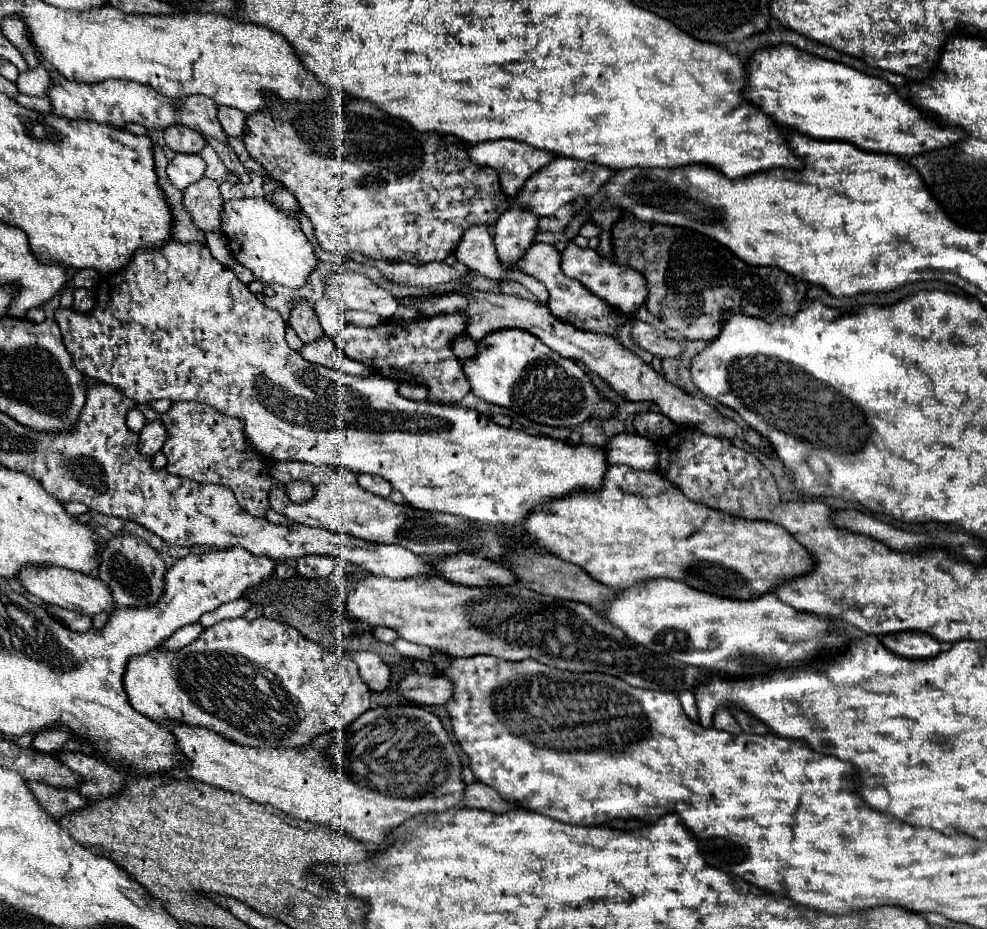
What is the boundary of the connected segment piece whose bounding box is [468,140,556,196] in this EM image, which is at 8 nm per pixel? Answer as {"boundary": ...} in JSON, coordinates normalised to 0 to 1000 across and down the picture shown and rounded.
{"boundary":[[[507,151],[507,153],[488,153],[488,155],[480,155],[474,159],[476,170],[486,177],[486,179],[496,179],[505,185],[507,192],[507,202],[513,211],[523,211],[525,205],[531,200],[531,196],[545,183],[549,183],[551,179],[555,179],[563,168],[555,161],[547,161],[541,157],[535,157],[531,153],[523,153],[523,151]]]}

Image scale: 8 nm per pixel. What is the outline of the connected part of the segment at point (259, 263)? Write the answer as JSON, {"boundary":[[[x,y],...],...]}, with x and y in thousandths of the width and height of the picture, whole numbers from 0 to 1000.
{"boundary":[[[267,211],[229,217],[225,226],[225,250],[233,260],[235,276],[270,306],[306,310],[324,284],[316,260],[304,245],[304,237],[288,230]]]}

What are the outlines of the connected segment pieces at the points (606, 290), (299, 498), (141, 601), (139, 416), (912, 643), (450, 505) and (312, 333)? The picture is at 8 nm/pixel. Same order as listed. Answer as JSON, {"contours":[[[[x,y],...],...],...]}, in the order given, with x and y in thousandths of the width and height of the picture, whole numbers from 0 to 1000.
{"contours":[[[[582,260],[575,263],[575,267],[569,271],[569,291],[573,297],[588,301],[600,316],[612,321],[616,327],[620,327],[624,334],[630,334],[634,340],[642,340],[646,332],[655,323],[655,299],[646,291],[640,291],[636,286],[626,286],[612,276],[608,276],[600,267],[586,267]]],[[[294,517],[292,521],[290,521],[290,532],[296,536],[296,540],[304,540],[304,543],[308,543],[308,540],[312,540],[316,534],[318,534],[318,523],[314,523],[312,519],[308,519],[308,517]]],[[[120,575],[111,579],[101,596],[99,622],[113,631],[113,639],[118,639],[118,648],[126,654],[152,654],[158,652],[166,639],[166,618],[168,609],[162,596],[150,588],[144,579],[134,575]]],[[[133,441],[129,446],[128,456],[134,465],[142,466],[147,457],[147,450],[145,446],[140,441]]],[[[916,680],[916,682],[900,682],[894,687],[894,693],[904,704],[924,708],[924,710],[938,710],[952,704],[954,695],[948,687],[934,680]]],[[[170,260],[162,269],[140,269],[134,284],[118,295],[118,306],[116,310],[109,312],[109,316],[101,316],[97,329],[89,338],[77,338],[73,332],[59,332],[57,334],[57,347],[63,355],[65,372],[71,379],[75,394],[89,407],[93,409],[103,409],[113,416],[122,416],[130,428],[138,431],[140,435],[152,433],[152,431],[162,431],[162,428],[172,428],[174,433],[182,431],[199,431],[217,437],[225,446],[231,448],[241,448],[247,452],[249,459],[249,471],[255,476],[259,484],[265,489],[274,491],[276,495],[306,495],[314,497],[320,502],[351,502],[359,510],[377,510],[377,512],[389,512],[393,519],[397,519],[399,527],[407,530],[411,540],[421,547],[421,549],[434,549],[434,551],[454,551],[462,555],[472,555],[480,562],[490,562],[492,566],[527,566],[535,553],[543,545],[549,545],[559,538],[567,538],[571,534],[578,534],[582,530],[590,527],[608,527],[612,521],[612,508],[616,504],[616,493],[610,480],[600,480],[600,478],[575,478],[569,474],[553,471],[553,469],[539,469],[529,463],[519,463],[501,456],[496,450],[486,446],[484,441],[462,437],[462,435],[440,435],[440,433],[421,433],[407,428],[403,424],[403,413],[401,409],[389,407],[385,403],[375,403],[371,407],[365,405],[355,405],[338,396],[322,394],[316,390],[310,390],[302,379],[294,377],[290,366],[288,366],[288,355],[290,349],[286,340],[270,332],[253,312],[249,306],[245,306],[239,295],[229,286],[223,284],[219,278],[215,278],[211,265],[201,265],[201,263],[184,263],[184,260]]],[[[306,323],[298,325],[298,334],[294,340],[294,353],[302,360],[302,364],[308,370],[314,370],[314,368],[326,364],[326,360],[328,360],[318,334],[312,332],[312,327]]]]}

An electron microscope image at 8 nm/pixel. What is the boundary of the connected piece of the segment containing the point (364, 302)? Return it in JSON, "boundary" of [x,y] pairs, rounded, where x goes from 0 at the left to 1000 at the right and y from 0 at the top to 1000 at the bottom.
{"boundary":[[[336,295],[330,299],[330,312],[332,321],[347,325],[355,334],[369,334],[395,342],[403,332],[403,323],[389,310],[375,304],[369,295]]]}

